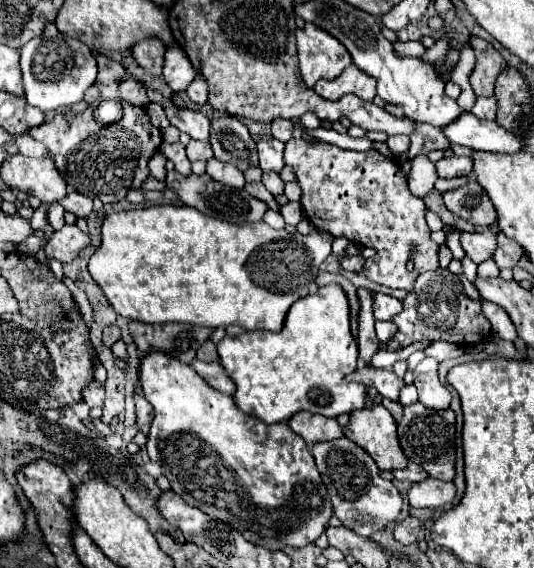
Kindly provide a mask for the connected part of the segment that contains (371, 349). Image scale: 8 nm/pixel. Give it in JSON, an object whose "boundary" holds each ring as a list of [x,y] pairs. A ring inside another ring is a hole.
{"boundary":[[[365,287],[357,289],[357,295],[359,295],[359,301],[361,301],[361,313],[359,313],[359,337],[357,337],[357,343],[359,343],[359,355],[363,359],[365,365],[371,367],[371,359],[375,353],[379,353],[381,349],[381,343],[375,335],[375,329],[373,329],[373,293]]]}

